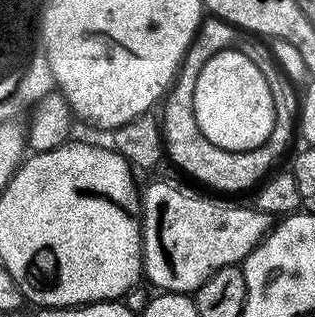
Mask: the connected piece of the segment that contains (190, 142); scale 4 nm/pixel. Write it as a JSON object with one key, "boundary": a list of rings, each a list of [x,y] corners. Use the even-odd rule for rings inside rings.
{"boundary":[[[217,17],[203,18],[202,24],[198,27],[198,32],[194,34],[194,40],[190,42],[190,47],[186,50],[186,56],[182,59],[182,65],[178,68],[178,73],[171,83],[169,91],[161,100],[162,115],[160,122],[162,125],[162,145],[164,155],[170,159],[186,175],[191,175],[198,183],[203,183],[206,187],[211,187],[211,192],[222,193],[222,179],[242,179],[242,163],[238,159],[246,159],[246,152],[249,155],[258,155],[258,147],[253,147],[247,151],[229,151],[220,149],[220,145],[212,145],[204,133],[200,133],[200,125],[196,121],[194,112],[194,94],[196,93],[196,81],[200,77],[200,69],[216,52],[223,50],[222,35],[235,34],[234,24],[227,23],[224,19]]]}

